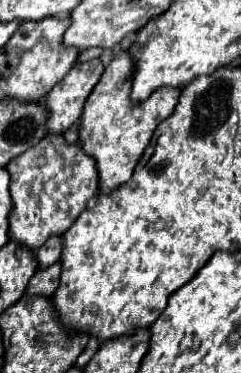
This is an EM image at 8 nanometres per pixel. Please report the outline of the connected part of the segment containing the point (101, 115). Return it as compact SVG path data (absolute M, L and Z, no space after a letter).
M129 48L121 50L105 68L101 80L93 88L91 96L87 98L81 116L79 142L83 150L97 160L99 192L105 194L131 178L133 168L139 162L143 150L149 146L149 140L157 124L173 112L181 94L181 88L159 88L147 100L133 102L129 98L133 72L135 72L135 62L131 58L131 50Z

